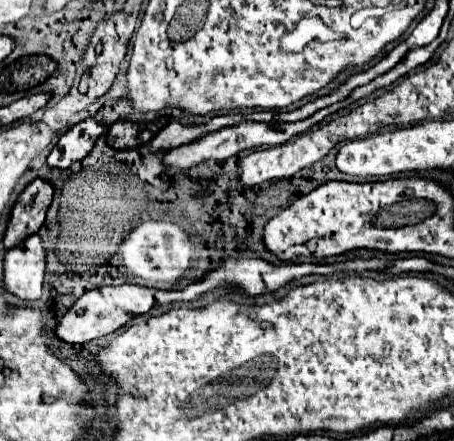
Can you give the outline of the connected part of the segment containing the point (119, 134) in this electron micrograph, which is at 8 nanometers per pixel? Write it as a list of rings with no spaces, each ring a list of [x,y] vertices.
[[[115,122],[107,132],[107,144],[115,150],[129,150],[139,146],[139,126],[131,122]]]

